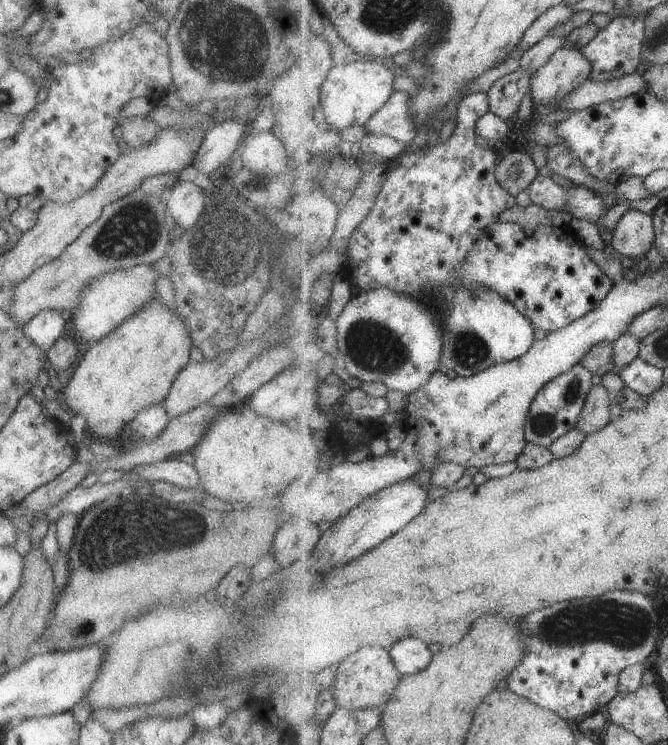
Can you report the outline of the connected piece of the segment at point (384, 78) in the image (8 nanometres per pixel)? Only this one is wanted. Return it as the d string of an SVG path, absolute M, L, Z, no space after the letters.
M366 58L336 64L323 84L323 106L332 126L344 129L365 124L392 98L397 76L380 60Z

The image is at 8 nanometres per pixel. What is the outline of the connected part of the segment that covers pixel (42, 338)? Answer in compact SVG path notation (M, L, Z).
M46 309L26 321L22 329L36 346L47 353L69 329L69 318L58 309Z

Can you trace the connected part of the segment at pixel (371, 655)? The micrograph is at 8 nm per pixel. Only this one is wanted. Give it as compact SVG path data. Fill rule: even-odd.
M384 647L364 648L344 660L329 676L335 683L336 706L350 710L366 710L386 704L403 680L393 656Z

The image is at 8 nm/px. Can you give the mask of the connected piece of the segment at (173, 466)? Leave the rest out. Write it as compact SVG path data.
M162 459L158 462L139 464L130 472L140 475L152 486L157 484L159 480L177 488L192 488L194 490L194 488L200 488L201 486L200 475L196 467L182 459Z

